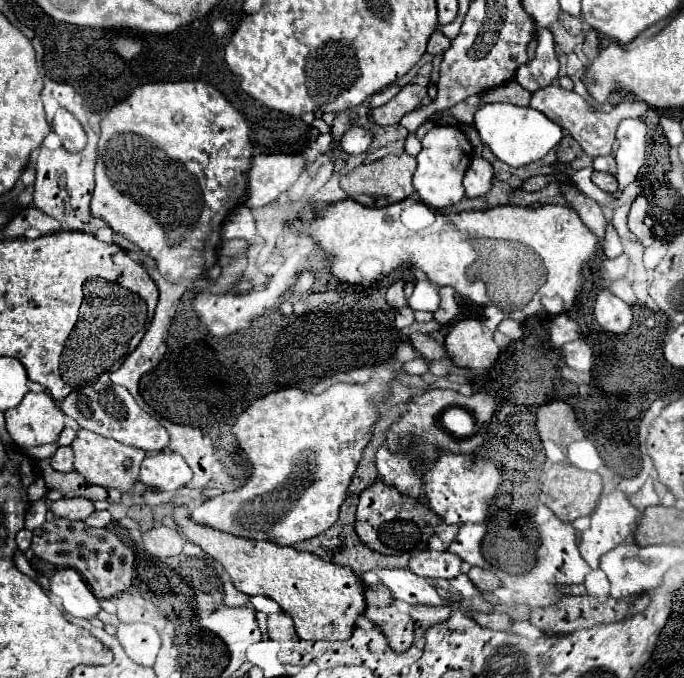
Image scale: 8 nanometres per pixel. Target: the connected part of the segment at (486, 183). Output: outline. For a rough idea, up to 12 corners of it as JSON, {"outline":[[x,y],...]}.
{"outline":[[474,157],[464,175],[468,197],[486,195],[494,179],[492,165]]}

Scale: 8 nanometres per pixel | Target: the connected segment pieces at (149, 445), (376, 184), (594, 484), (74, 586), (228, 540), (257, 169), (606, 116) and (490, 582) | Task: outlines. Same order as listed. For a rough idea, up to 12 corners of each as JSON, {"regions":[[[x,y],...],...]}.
{"regions":[[[78,387],[60,409],[82,429],[164,451],[164,425],[128,389]],[[416,157],[358,165],[340,185],[368,207],[414,193]],[[566,461],[542,483],[544,503],[570,523],[590,515],[602,477]],[[58,569],[50,591],[72,617],[92,619],[100,601],[74,569]],[[194,523],[234,587],[274,599],[310,641],[346,641],[366,585],[344,565]],[[256,155],[248,199],[272,203],[300,177],[300,155]],[[548,85],[532,95],[586,155],[612,155],[616,125],[650,107],[622,101],[610,113]],[[472,567],[468,577],[480,591],[500,587],[492,571]]]}

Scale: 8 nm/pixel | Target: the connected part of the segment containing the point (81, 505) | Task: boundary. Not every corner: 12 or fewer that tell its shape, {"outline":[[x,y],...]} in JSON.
{"outline":[[84,497],[52,503],[56,517],[82,521],[94,513],[94,503]]}

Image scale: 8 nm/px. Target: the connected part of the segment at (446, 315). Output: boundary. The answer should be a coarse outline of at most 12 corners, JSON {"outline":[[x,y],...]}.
{"outline":[[440,289],[434,319],[446,325],[462,313],[454,289]]}

